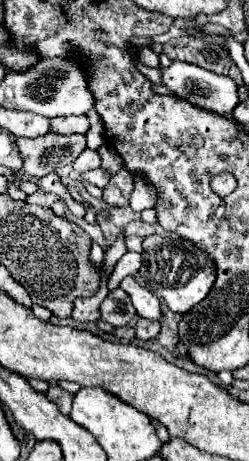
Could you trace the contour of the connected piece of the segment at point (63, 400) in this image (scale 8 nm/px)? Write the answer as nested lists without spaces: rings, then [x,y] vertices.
[[[51,386],[51,388],[47,390],[47,396],[59,406],[61,414],[69,416],[69,412],[71,412],[71,404],[73,404],[73,394],[71,394],[71,392],[67,392],[67,390],[59,388],[59,386]]]

